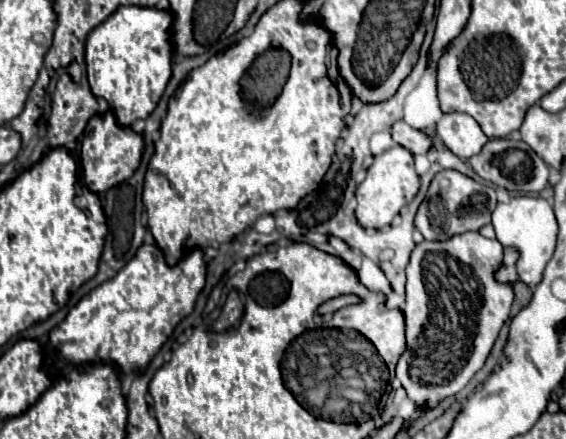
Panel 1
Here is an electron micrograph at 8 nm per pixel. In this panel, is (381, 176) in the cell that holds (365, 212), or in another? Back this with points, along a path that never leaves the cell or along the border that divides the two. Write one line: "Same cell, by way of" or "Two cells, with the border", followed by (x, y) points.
Same cell, by way of (369, 195)

